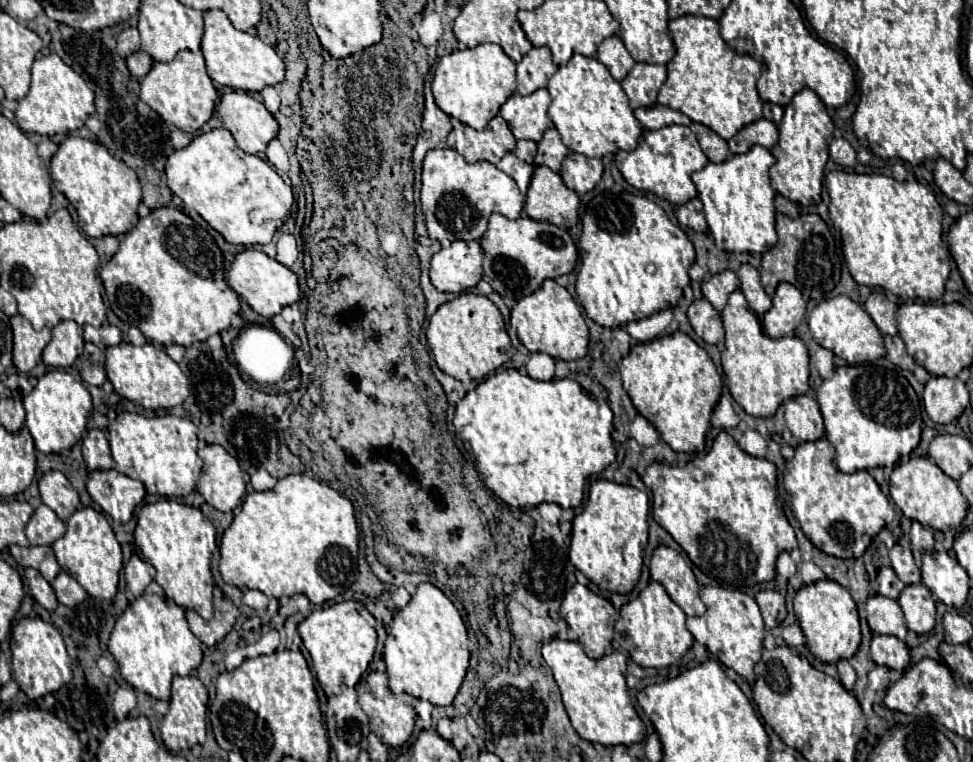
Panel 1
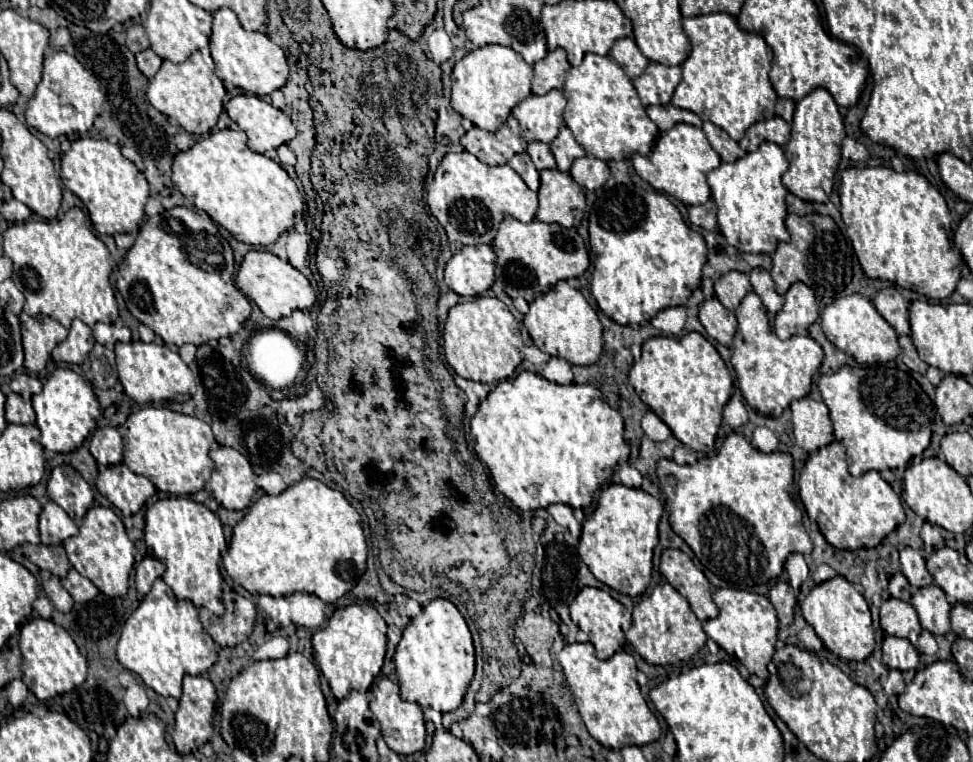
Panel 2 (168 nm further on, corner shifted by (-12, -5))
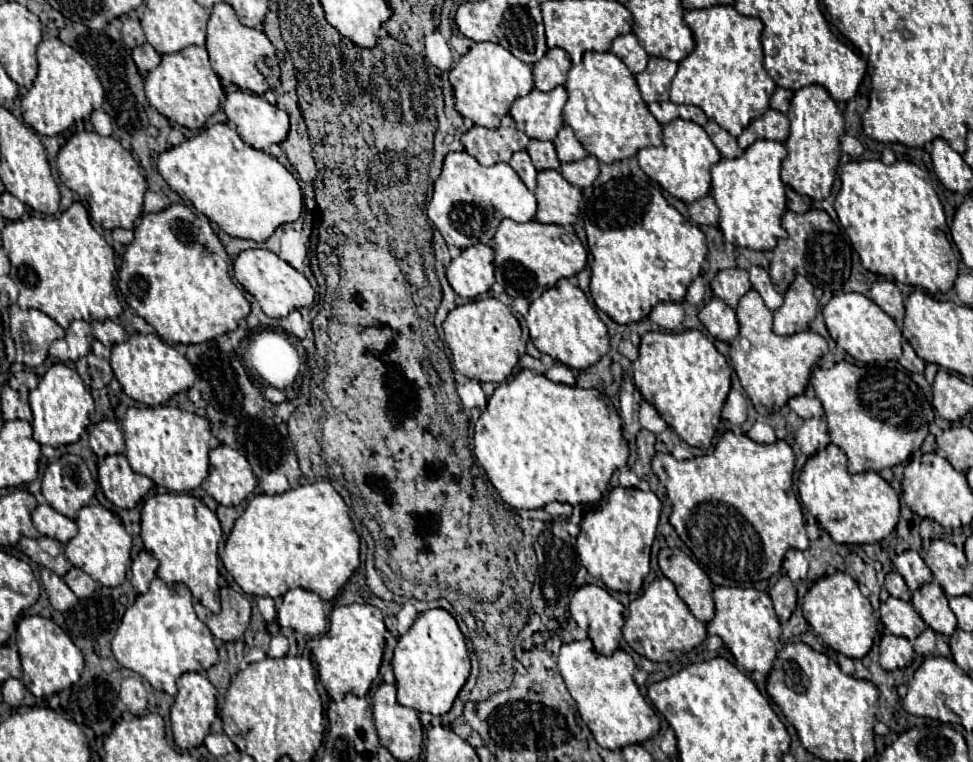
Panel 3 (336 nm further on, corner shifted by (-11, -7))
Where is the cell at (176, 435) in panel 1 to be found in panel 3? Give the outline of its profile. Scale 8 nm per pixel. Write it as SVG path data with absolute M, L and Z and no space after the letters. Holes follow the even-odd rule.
M130 407L122 419L122 431L126 439L126 451L130 467L136 473L150 477L156 485L168 491L186 493L208 477L209 452L220 442L212 435L206 417L188 413L178 407Z

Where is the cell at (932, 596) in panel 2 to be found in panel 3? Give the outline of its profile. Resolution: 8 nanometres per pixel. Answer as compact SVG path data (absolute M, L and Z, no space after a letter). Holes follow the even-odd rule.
M932 581L922 585L912 593L912 605L918 609L920 617L928 627L932 627L940 635L952 635L956 629L956 617L948 607L946 593L942 587Z

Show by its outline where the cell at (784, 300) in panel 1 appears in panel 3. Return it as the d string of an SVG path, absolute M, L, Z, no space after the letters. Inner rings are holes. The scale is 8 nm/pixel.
M798 275L784 293L784 305L774 311L774 333L794 335L806 331L818 313L818 299L814 297L812 283Z

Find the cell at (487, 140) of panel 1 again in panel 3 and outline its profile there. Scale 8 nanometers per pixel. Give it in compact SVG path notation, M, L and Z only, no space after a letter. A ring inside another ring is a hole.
M510 115L502 117L498 129L486 129L474 125L462 135L464 149L476 157L482 165L494 165L498 161L510 161L516 151L526 149L530 139L520 131Z

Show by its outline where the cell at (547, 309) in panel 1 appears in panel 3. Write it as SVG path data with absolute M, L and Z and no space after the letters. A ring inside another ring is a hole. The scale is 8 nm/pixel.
M560 279L552 289L532 301L526 315L526 325L530 329L530 339L538 351L572 369L588 369L596 365L598 359L610 349L606 325L590 305L588 297L582 293L582 289L572 285L568 279Z

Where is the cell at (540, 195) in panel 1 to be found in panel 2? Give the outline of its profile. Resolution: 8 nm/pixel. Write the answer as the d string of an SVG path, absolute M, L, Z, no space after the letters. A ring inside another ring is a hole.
M557 169L541 171L537 219L561 227L579 227L585 213L585 191L569 173Z

